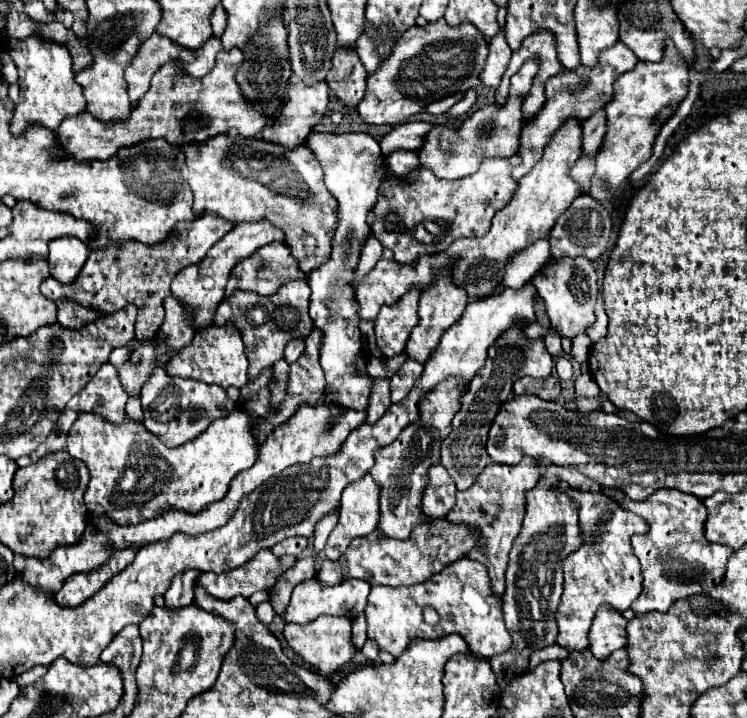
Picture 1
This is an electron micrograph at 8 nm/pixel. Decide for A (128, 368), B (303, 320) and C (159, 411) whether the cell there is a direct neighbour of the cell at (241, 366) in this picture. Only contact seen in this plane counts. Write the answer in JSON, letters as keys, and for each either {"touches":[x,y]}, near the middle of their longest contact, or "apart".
{"A":{"touches":[170,360]},"B":{"touches":[241,339]},"C":{"touches":[194,379]}}

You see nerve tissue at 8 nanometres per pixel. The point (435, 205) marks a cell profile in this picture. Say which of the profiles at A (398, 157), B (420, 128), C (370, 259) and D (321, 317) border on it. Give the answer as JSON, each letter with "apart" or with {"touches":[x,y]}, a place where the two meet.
{"A":{"touches":[406,175]},"B":"apart","C":{"touches":[378,240]},"D":{"touches":[378,193]}}

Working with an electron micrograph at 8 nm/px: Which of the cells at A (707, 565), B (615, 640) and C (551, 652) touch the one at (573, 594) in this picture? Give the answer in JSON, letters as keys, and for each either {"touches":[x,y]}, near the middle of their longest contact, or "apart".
{"A":{"touches":[631,537]},"B":{"touches":[595,616]},"C":{"touches":[561,646]}}

